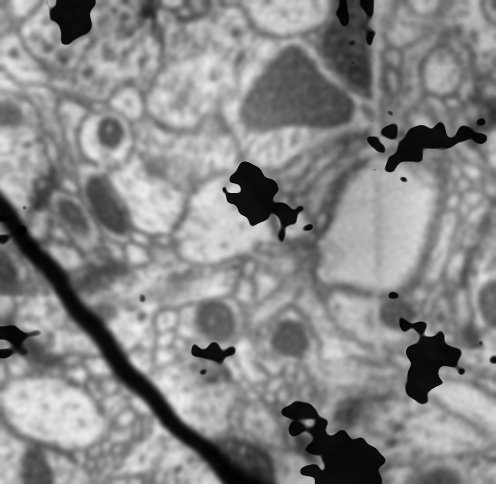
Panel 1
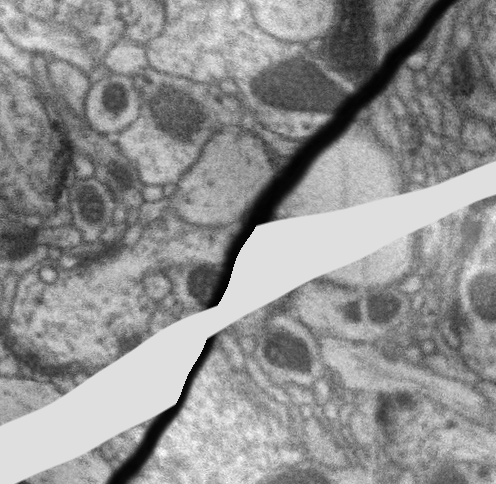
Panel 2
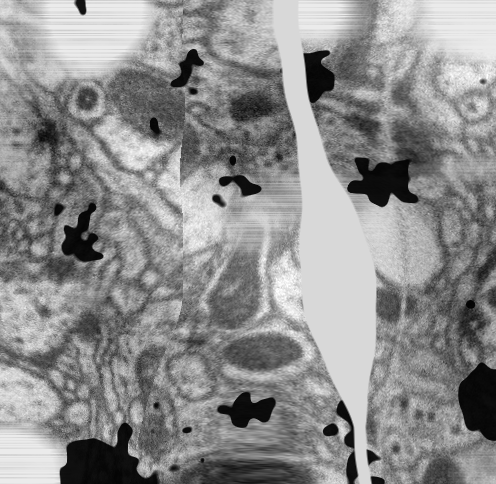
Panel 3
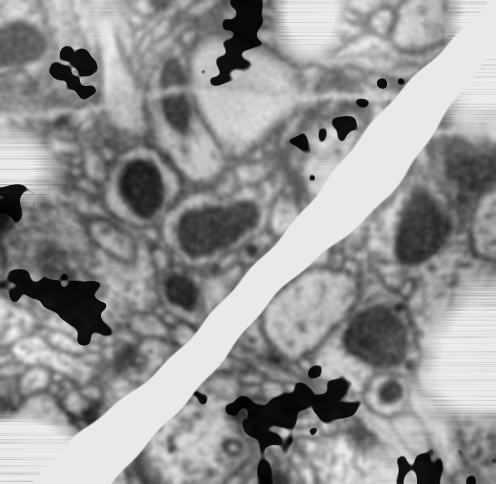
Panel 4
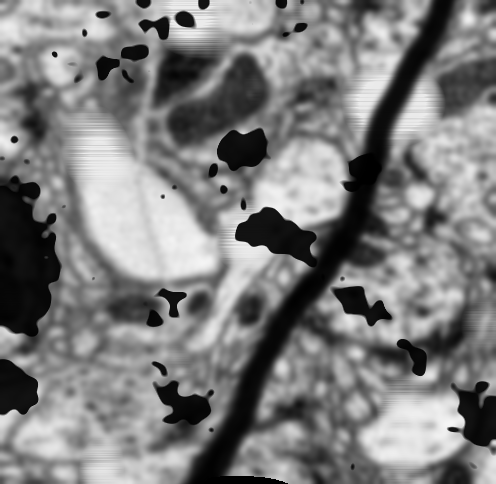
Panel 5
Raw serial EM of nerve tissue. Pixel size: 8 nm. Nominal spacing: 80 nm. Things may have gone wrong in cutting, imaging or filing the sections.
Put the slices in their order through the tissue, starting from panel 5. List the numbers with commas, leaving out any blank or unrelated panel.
5, 1, 2, 4, 3

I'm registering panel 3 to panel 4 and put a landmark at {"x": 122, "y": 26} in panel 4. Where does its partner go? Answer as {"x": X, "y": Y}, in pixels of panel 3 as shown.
{"x": 451, "y": 371}

